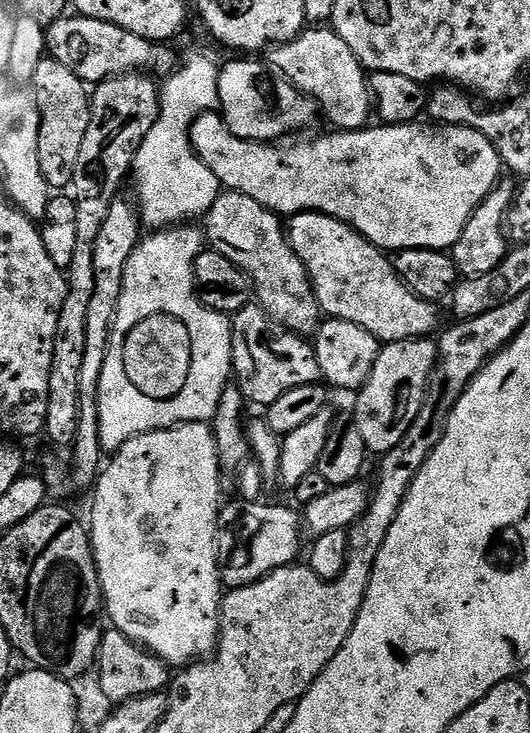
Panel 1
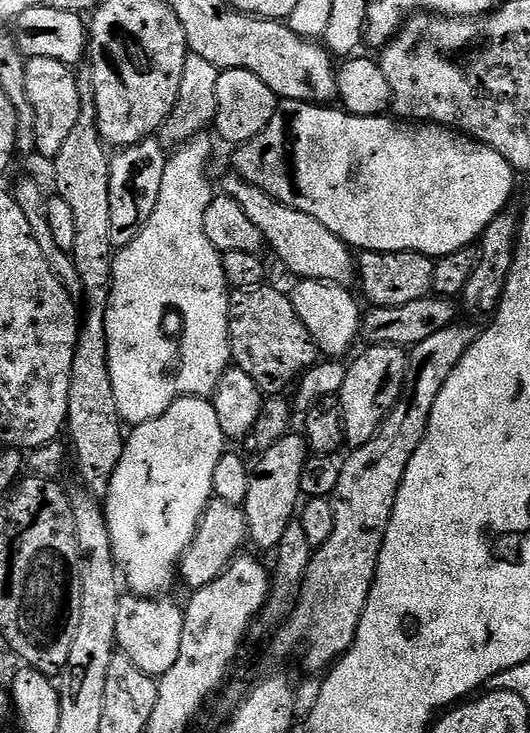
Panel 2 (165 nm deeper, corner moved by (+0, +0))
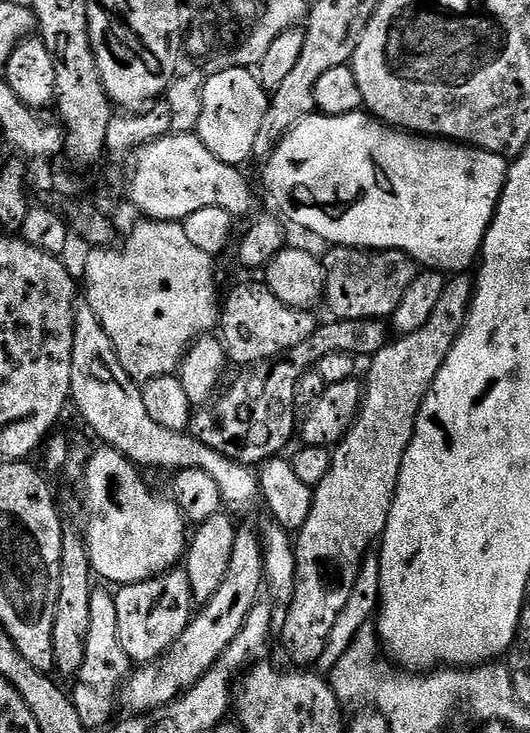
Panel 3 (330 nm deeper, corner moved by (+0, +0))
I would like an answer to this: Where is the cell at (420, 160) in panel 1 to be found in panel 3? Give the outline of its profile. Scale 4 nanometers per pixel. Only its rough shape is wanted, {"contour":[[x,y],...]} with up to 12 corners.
{"contour":[[367,111],[263,161],[289,225],[464,274],[510,164]]}

